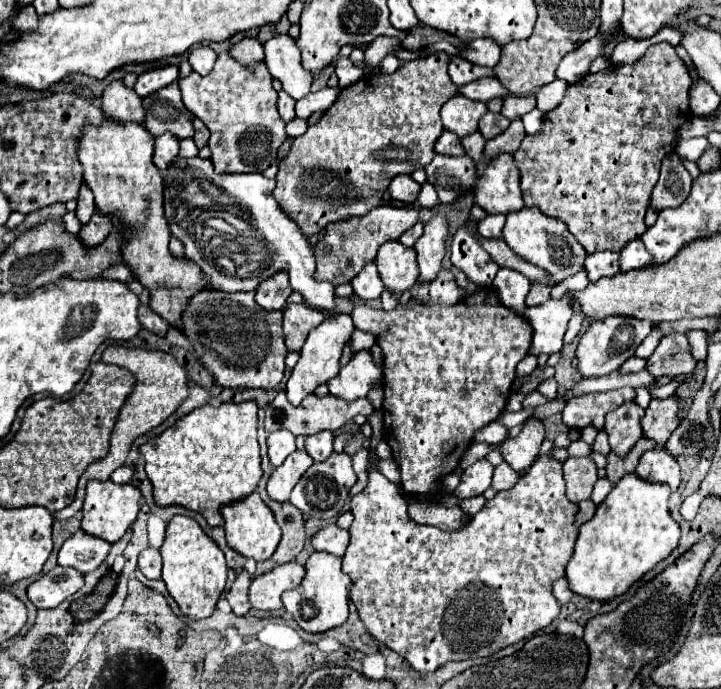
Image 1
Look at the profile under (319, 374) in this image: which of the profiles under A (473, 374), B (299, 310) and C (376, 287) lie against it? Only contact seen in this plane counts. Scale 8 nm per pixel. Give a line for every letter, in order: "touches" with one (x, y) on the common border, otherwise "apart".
A: touches (352, 321)
B: touches (310, 331)
C: apart

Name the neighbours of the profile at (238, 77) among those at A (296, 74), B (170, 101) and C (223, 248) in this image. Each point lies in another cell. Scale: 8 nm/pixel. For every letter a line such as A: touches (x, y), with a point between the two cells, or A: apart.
A: touches (269, 70)
B: touches (183, 100)
C: touches (231, 172)

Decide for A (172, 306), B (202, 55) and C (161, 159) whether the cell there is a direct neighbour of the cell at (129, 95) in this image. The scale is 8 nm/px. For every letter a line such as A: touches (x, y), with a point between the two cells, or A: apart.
A: touches (122, 120)
B: apart
C: apart

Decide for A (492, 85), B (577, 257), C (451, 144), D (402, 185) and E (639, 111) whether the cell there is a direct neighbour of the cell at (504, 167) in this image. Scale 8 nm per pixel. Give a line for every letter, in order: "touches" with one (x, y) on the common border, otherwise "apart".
A: apart
B: touches (515, 210)
C: apart
D: apart
E: touches (519, 179)

